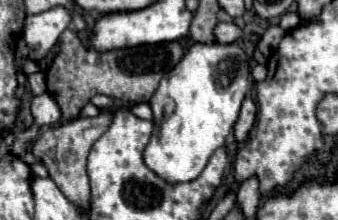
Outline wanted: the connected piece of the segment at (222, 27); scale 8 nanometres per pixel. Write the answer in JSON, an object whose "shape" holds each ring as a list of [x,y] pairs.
{"shape":[[[218,22],[216,28],[214,28],[214,38],[216,38],[216,42],[220,42],[220,44],[230,44],[230,42],[236,42],[236,40],[242,38],[242,30],[240,30],[236,24]]]}

